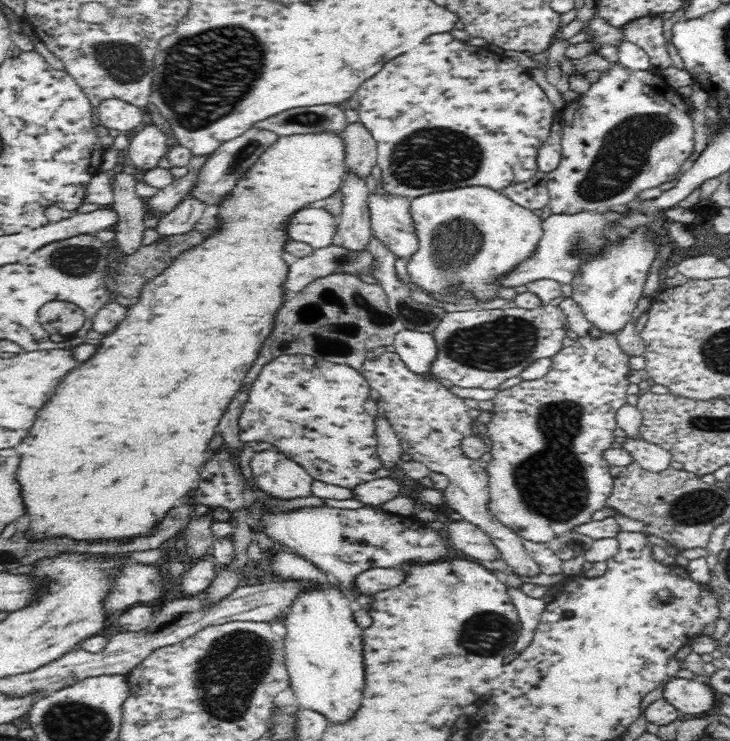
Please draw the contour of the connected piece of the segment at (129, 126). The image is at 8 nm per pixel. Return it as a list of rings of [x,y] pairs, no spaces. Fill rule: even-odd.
[[[117,98],[102,101],[95,110],[97,123],[120,134],[130,135],[142,124],[142,110]]]

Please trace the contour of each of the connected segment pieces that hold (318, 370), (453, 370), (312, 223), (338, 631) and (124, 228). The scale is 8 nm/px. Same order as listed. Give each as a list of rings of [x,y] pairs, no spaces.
[[[284,355],[263,366],[250,388],[252,390],[249,389],[249,398],[238,423],[242,442],[269,442],[303,466],[313,480],[351,490],[364,482],[395,475],[394,470],[382,465],[378,457],[375,420],[364,411],[364,402],[371,387],[359,370],[345,364],[318,360],[312,355]]]
[[[550,304],[536,308],[505,306],[502,309],[446,312],[432,330],[438,354],[430,366],[430,373],[446,378],[460,388],[498,389],[504,380],[519,376],[535,360],[559,353],[567,329],[562,309]]]
[[[304,207],[287,220],[285,230],[290,240],[306,242],[314,249],[324,248],[334,243],[337,221],[324,207]]]
[[[278,548],[271,555],[270,566],[280,579],[312,581],[312,588],[306,588],[296,596],[284,622],[284,662],[289,674],[289,686],[296,694],[302,709],[323,714],[332,724],[344,724],[364,700],[366,686],[366,664],[364,664],[364,634],[353,618],[348,599],[338,585],[326,579],[317,565],[302,557],[288,554]]]
[[[114,171],[112,190],[115,191],[112,209],[118,213],[113,231],[114,243],[118,245],[120,254],[134,254],[142,246],[144,236],[144,215],[147,212],[146,199],[136,194],[136,180],[131,171]]]

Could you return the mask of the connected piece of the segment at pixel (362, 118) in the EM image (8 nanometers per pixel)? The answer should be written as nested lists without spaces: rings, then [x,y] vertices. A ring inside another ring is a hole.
[[[450,33],[434,34],[432,38],[426,38],[424,44],[420,44],[418,48],[390,60],[380,70],[380,74],[376,74],[376,78],[370,78],[368,82],[364,82],[358,88],[356,98],[358,98],[359,104],[357,108],[359,121],[366,127],[377,143],[377,164],[382,170],[381,183],[386,194],[402,195],[409,199],[436,191],[454,190],[467,186],[485,186],[498,191],[506,188],[506,186],[532,179],[534,174],[539,171],[536,164],[538,150],[548,140],[553,118],[555,117],[552,102],[533,80],[529,70],[518,66],[516,62],[513,62],[502,53],[495,53],[487,47],[469,46],[465,42],[456,40]]]

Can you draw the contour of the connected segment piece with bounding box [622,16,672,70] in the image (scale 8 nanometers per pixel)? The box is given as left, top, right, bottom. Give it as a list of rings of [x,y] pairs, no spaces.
[[[646,16],[622,27],[627,42],[643,48],[650,57],[652,68],[672,67],[672,60],[663,36],[664,20],[659,16]]]

